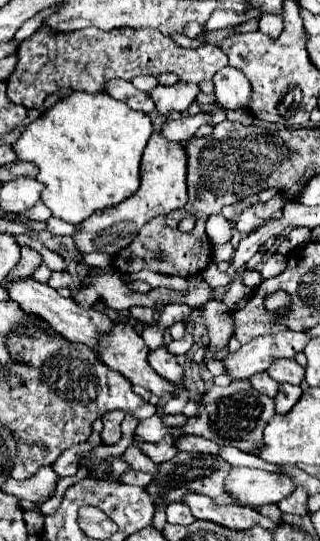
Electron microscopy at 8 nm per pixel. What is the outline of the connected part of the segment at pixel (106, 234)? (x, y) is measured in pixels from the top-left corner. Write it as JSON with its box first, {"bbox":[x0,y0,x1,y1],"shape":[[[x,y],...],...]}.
{"bbox":[72,132,188,256],"shape":[[[154,132],[144,148],[142,162],[140,162],[140,188],[136,194],[126,198],[126,202],[120,202],[108,210],[100,210],[92,214],[88,220],[78,224],[76,234],[72,236],[76,248],[80,252],[102,252],[114,256],[120,252],[126,244],[132,242],[134,234],[152,218],[160,214],[168,214],[172,210],[182,208],[188,202],[188,190],[184,182],[184,144],[182,142],[168,142],[158,132]]]}

